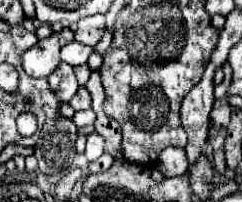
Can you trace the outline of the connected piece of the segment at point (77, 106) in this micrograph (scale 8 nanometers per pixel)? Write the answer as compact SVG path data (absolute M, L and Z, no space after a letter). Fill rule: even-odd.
M78 88L78 92L76 92L74 98L70 100L70 106L72 106L74 110L88 110L90 104L92 104L92 96L90 96L90 92L88 92L86 88Z

